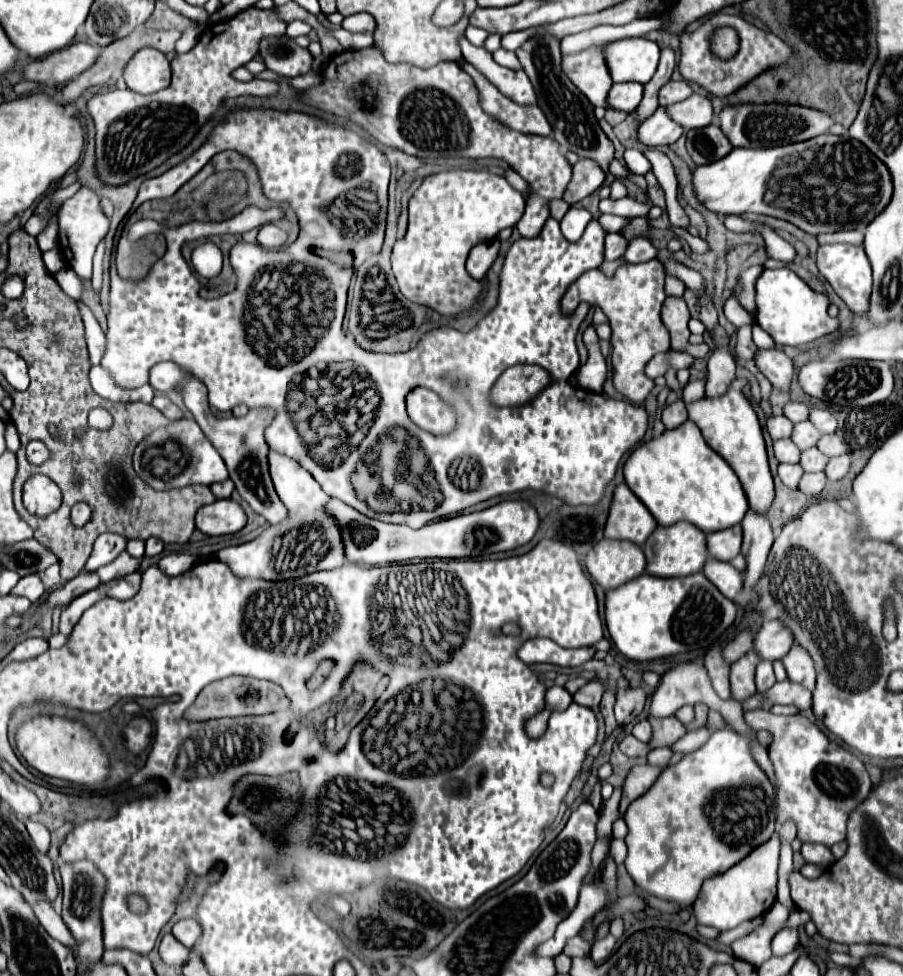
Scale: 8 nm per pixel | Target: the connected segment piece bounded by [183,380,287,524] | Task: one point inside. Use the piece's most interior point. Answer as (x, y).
(240, 441)

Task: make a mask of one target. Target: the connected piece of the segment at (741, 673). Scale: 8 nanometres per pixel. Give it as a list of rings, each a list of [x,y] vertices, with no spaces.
[[[751,650],[741,660],[731,664],[731,700],[745,702],[757,692],[753,676],[755,676],[755,666],[759,662],[761,658],[757,656],[757,652]]]

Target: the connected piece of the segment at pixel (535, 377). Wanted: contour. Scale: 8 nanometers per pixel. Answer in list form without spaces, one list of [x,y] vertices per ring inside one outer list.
[[[511,366],[495,382],[491,402],[497,406],[529,404],[549,384],[551,376],[539,366]]]

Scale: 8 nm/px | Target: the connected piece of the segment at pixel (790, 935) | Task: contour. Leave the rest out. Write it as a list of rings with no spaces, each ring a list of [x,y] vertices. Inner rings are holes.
[[[781,930],[771,940],[771,952],[773,952],[773,956],[785,956],[785,954],[793,952],[793,948],[797,944],[799,944],[797,930]]]

